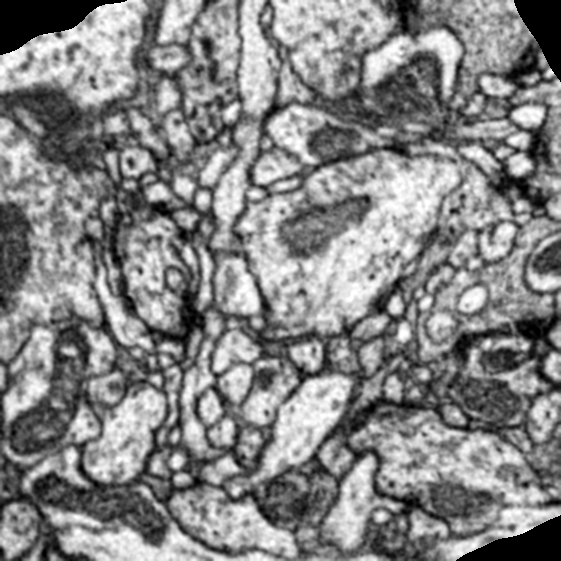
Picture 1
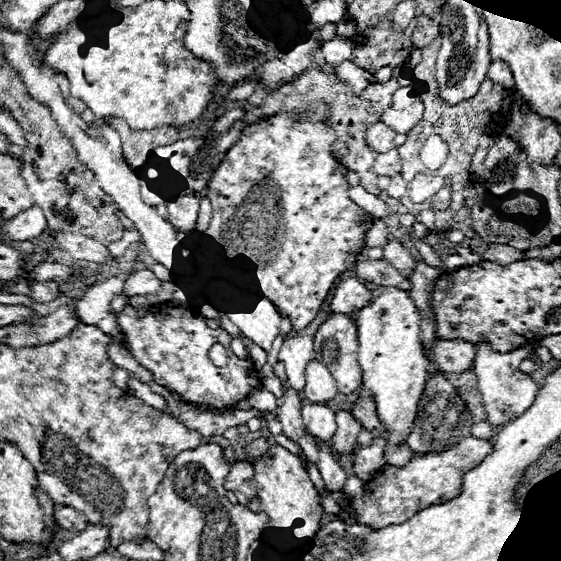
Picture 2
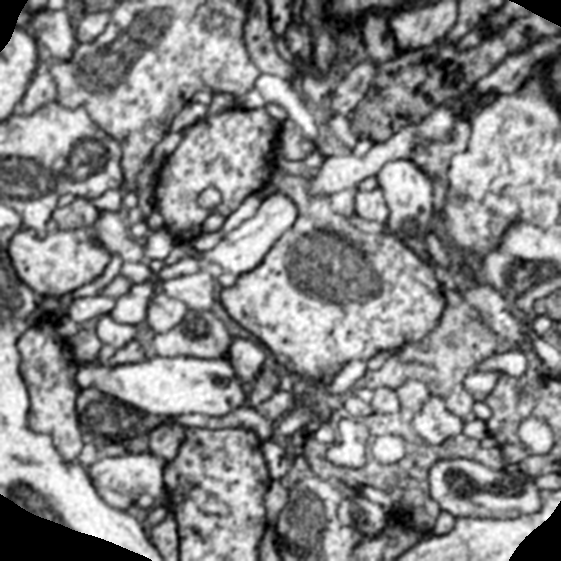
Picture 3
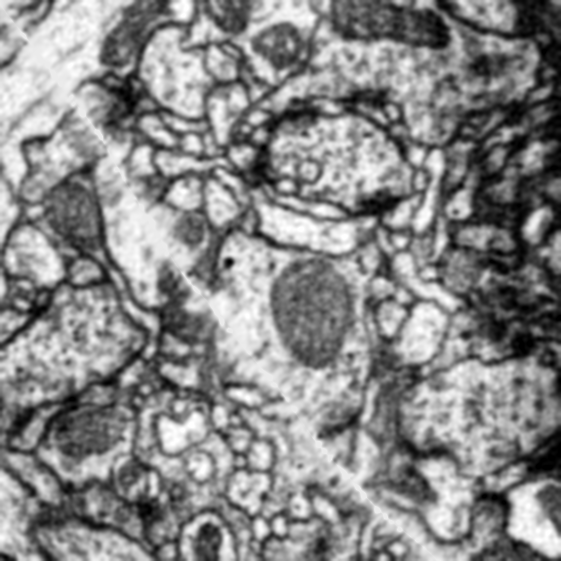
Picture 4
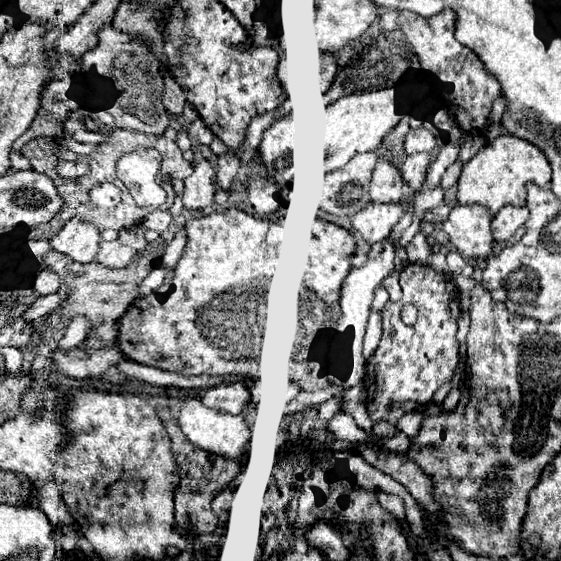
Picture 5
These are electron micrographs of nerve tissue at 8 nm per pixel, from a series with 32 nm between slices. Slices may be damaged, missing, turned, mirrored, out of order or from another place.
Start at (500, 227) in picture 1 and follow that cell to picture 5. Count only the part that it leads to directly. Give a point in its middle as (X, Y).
(79, 238)

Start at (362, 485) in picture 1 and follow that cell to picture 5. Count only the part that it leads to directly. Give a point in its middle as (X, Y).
(344, 18)

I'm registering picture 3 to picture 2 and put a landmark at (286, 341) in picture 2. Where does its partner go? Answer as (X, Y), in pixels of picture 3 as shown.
(214, 279)

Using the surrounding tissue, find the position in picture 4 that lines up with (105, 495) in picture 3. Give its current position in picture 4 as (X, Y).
(10, 249)

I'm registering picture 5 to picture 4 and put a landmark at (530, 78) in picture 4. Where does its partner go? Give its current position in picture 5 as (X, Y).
(476, 543)

